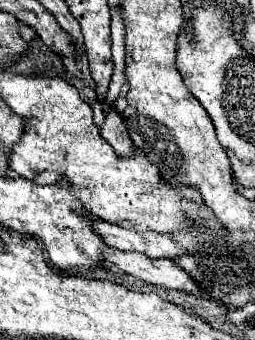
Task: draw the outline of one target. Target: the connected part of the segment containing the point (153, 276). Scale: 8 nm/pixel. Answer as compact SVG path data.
M107 249L103 251L103 259L111 261L115 267L121 271L153 285L161 285L167 289L177 289L177 291L193 291L197 295L203 295L197 283L189 279L189 275L179 269L171 259L151 259L147 255L137 255L135 251L117 251L117 249Z

